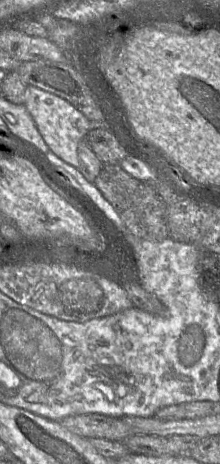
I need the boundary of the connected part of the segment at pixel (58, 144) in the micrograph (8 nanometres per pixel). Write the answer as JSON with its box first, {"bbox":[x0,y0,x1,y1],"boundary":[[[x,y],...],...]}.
{"bbox":[25,86,92,167],"boundary":[[[26,86],[25,107],[49,149],[73,167],[78,167],[78,146],[92,128],[90,120],[68,101],[35,86]]]}

